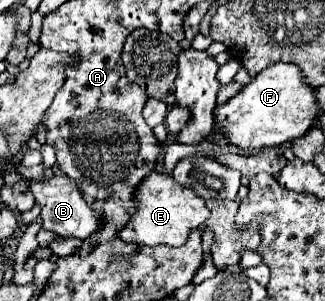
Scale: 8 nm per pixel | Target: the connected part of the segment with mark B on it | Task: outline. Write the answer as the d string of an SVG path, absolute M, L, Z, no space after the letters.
M55 174L45 182L31 182L29 186L35 196L35 202L41 206L41 218L43 218L45 230L51 230L59 236L75 236L75 238L85 240L99 228L99 218L87 206L81 192L77 190L77 184L73 184L73 180L69 180L69 176Z

